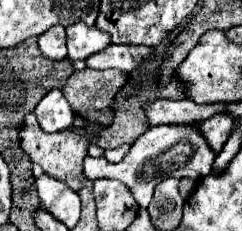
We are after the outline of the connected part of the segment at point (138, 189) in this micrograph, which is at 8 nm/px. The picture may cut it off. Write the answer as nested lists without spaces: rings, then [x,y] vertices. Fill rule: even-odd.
[[[197,122],[191,124],[159,124],[151,126],[139,140],[131,146],[129,154],[119,162],[111,164],[105,158],[91,158],[85,156],[85,176],[89,180],[99,180],[99,178],[115,178],[123,182],[127,188],[131,188],[131,194],[135,196],[135,202],[139,208],[147,208],[147,204],[153,198],[155,186],[165,180],[167,176],[183,178],[189,176],[193,180],[201,180],[207,176],[213,168],[215,162],[215,152],[211,152],[207,140],[199,136],[199,130],[195,128]]]

